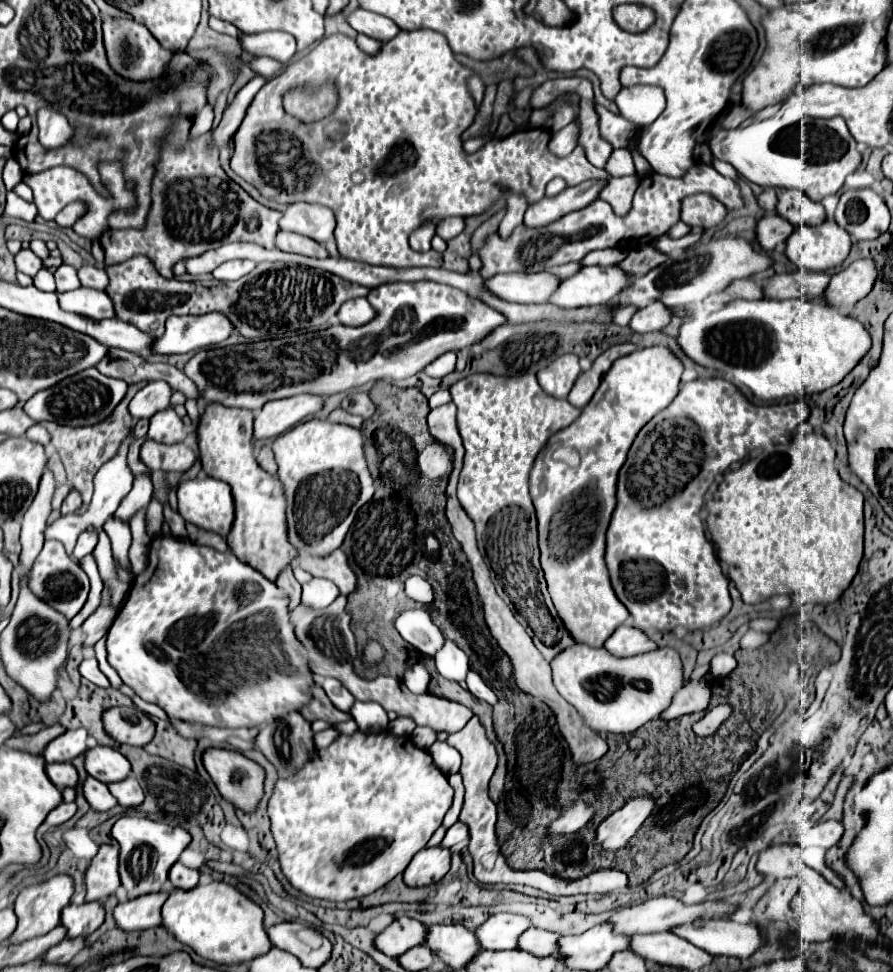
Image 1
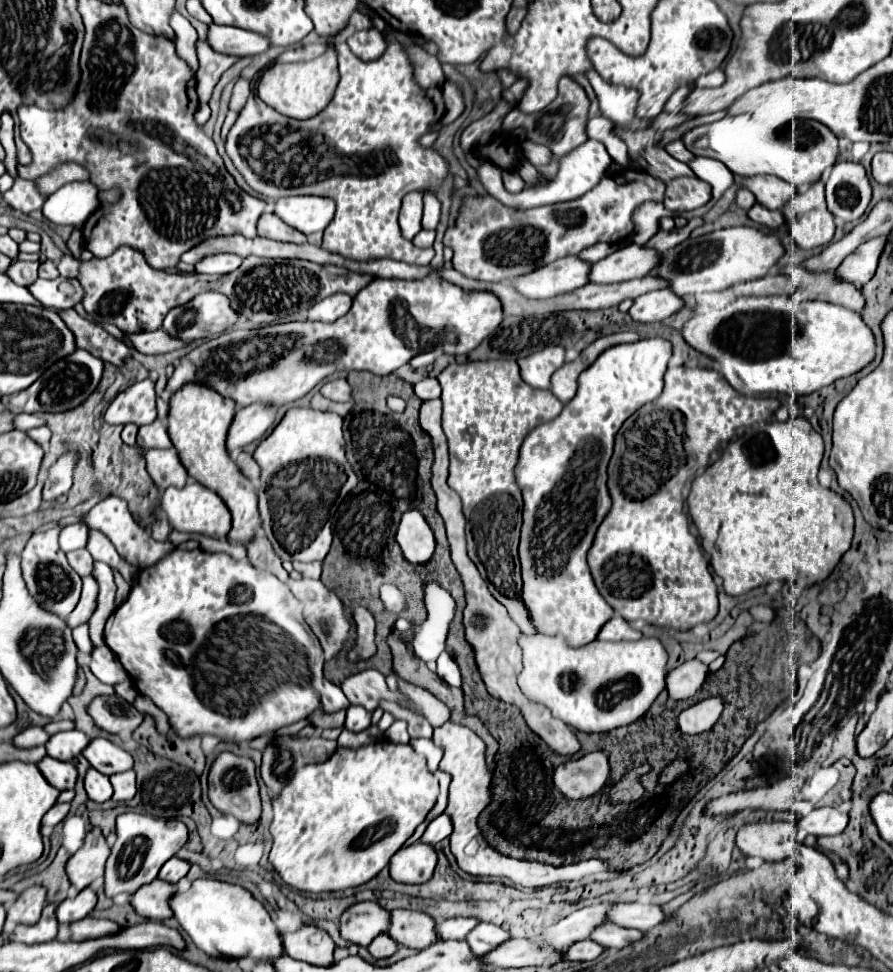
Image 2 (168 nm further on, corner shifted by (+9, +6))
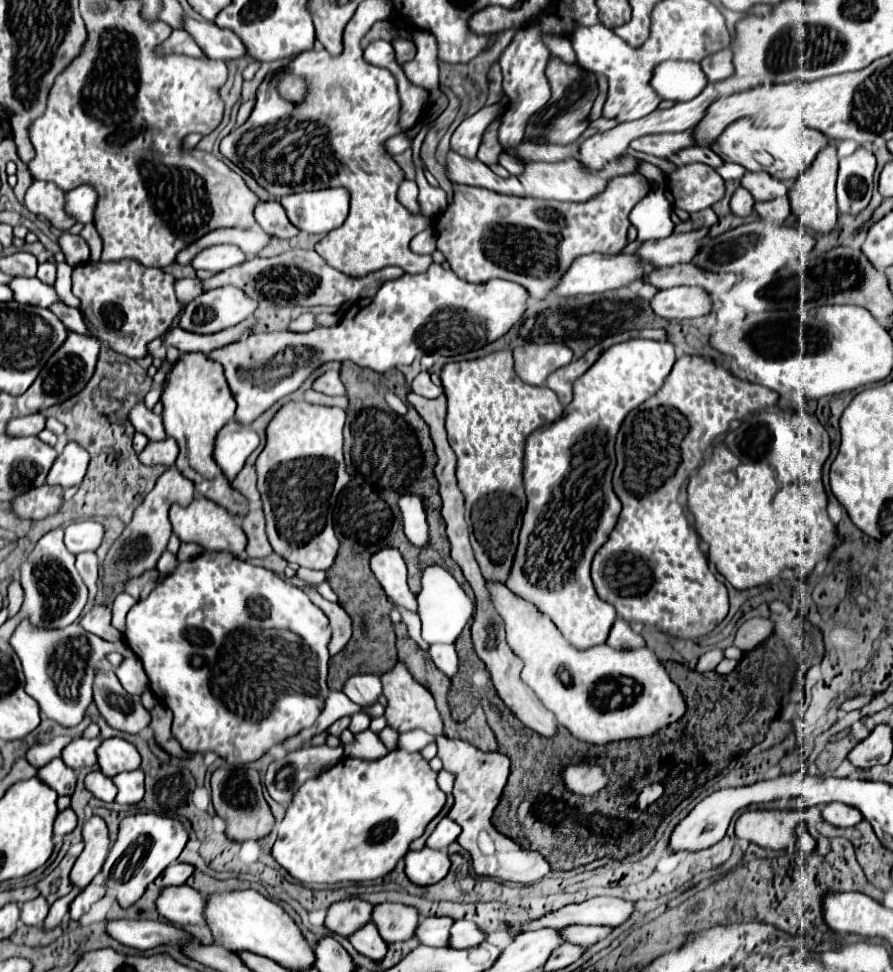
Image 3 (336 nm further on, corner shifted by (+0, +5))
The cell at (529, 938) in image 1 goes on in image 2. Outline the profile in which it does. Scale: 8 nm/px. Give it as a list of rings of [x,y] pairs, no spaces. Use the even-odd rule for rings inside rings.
[[[480,922],[478,926],[474,926],[474,930],[468,932],[468,936],[466,936],[466,944],[470,946],[472,954],[482,956],[482,954],[490,952],[492,946],[498,946],[498,942],[508,940],[508,938],[510,938],[508,932],[504,932],[500,926]]]

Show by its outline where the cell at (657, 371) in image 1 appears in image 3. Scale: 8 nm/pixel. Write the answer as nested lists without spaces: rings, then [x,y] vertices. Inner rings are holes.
[[[631,339],[609,347],[595,361],[595,365],[573,383],[573,401],[565,407],[563,417],[539,427],[527,437],[523,459],[527,511],[507,587],[543,611],[543,615],[547,615],[563,637],[577,649],[589,649],[605,643],[615,621],[615,609],[597,597],[589,575],[593,555],[607,541],[609,531],[615,527],[621,513],[621,501],[611,487],[615,469],[615,435],[623,423],[623,417],[663,387],[663,381],[671,373],[675,361],[675,347],[669,341]]]

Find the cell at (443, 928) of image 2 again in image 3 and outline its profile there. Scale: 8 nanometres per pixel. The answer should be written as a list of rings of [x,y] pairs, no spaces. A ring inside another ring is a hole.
[[[451,917],[421,919],[417,929],[417,939],[427,947],[449,947],[451,925],[453,925]]]

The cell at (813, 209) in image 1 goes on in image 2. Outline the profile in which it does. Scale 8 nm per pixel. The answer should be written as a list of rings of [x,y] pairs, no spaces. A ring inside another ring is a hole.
[[[774,176],[742,178],[742,186],[756,196],[758,204],[770,210],[780,210],[782,204],[790,200],[794,194],[794,188],[788,182],[782,182],[780,178],[774,178]]]

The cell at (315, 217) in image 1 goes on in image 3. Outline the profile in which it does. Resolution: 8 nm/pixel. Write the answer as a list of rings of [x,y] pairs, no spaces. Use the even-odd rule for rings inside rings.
[[[339,189],[307,191],[281,199],[289,221],[307,233],[329,233],[343,225],[349,213],[349,193]]]

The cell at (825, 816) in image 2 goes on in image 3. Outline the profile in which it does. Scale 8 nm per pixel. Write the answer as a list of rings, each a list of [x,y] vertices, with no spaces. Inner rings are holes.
[[[831,803],[823,807],[821,815],[823,815],[823,821],[833,827],[855,827],[863,819],[863,815],[859,817],[859,811],[855,807],[849,807],[843,803]]]

